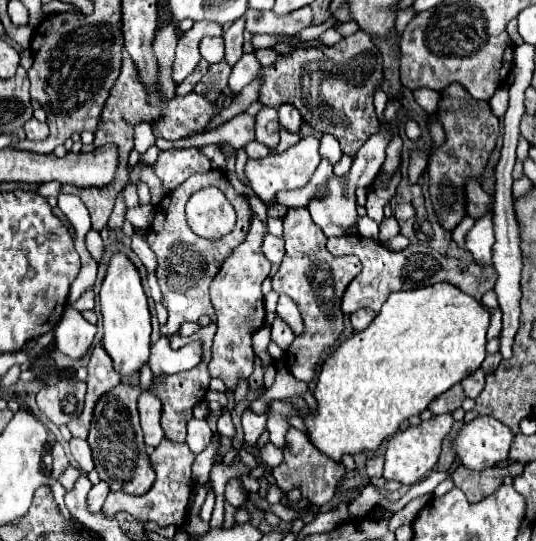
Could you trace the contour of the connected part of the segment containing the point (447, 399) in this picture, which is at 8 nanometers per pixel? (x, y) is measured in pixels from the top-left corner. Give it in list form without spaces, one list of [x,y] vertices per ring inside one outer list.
[[[455,384],[455,388],[449,388],[447,392],[443,392],[443,396],[439,396],[439,400],[435,400],[435,404],[431,404],[431,412],[433,414],[445,414],[445,412],[453,412],[457,410],[465,400],[465,392],[461,388],[461,384]]]

